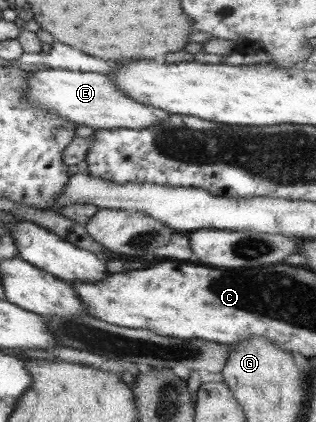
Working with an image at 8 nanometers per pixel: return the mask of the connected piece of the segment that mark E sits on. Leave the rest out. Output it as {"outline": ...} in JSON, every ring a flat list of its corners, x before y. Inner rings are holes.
{"outline":[[45,68,36,72,28,72,26,99,30,99,36,107,48,107,54,114,60,115,66,122,76,126,91,126,94,129,114,128,148,128,150,124,158,124,160,120,168,120,172,114,160,108,137,103,105,74,98,72,72,72,62,68]]}

